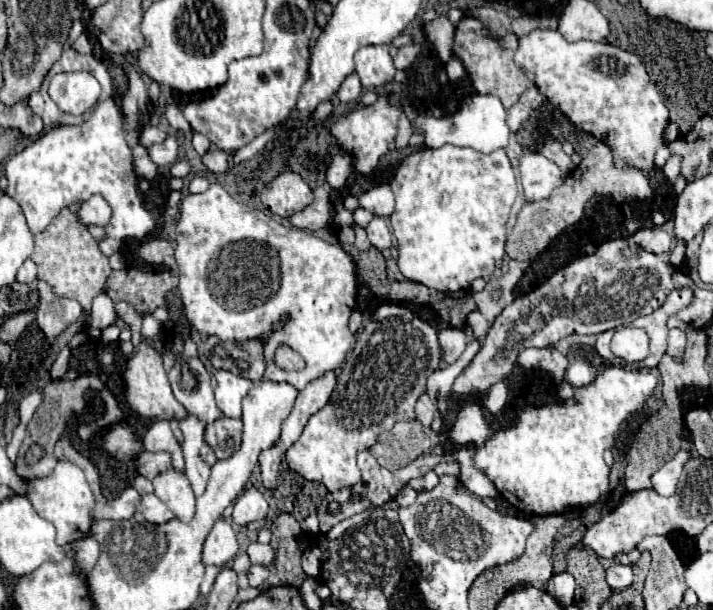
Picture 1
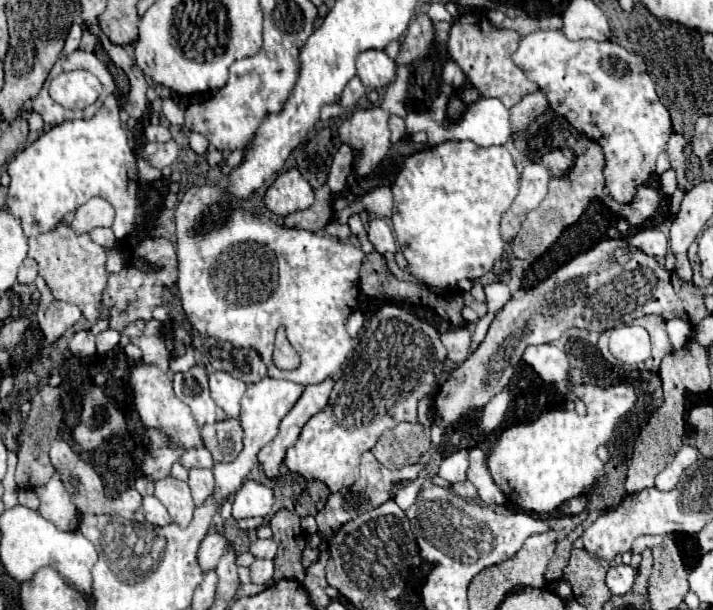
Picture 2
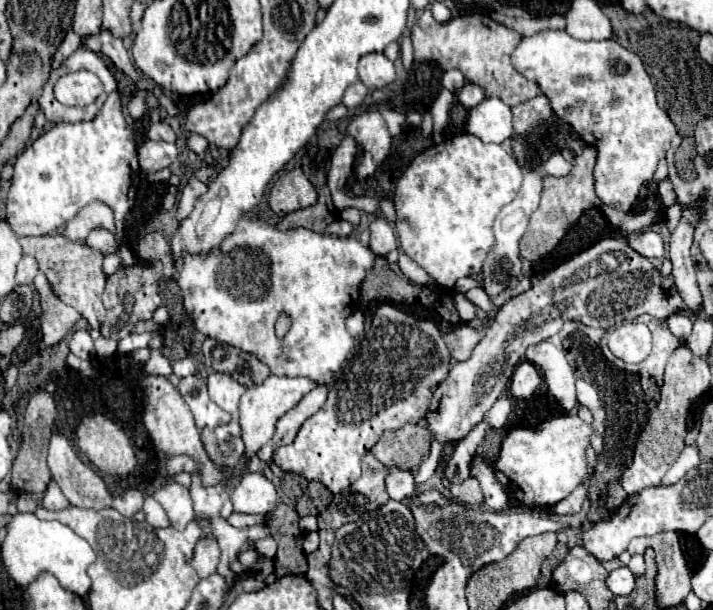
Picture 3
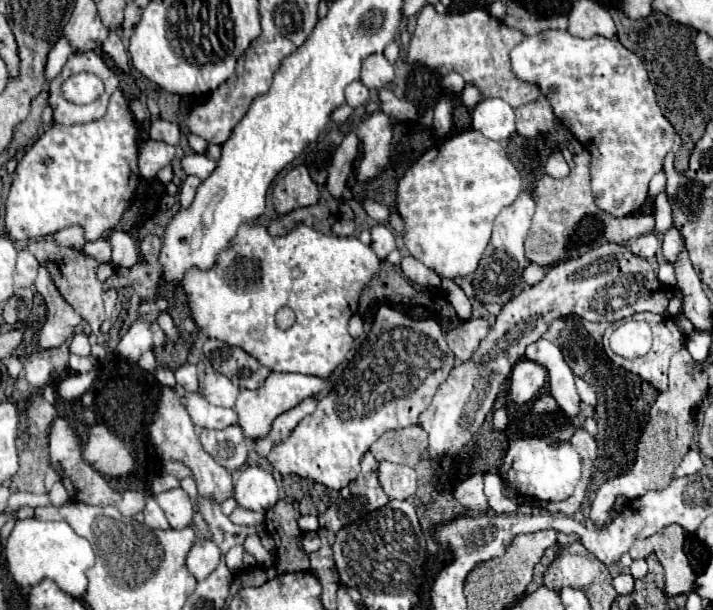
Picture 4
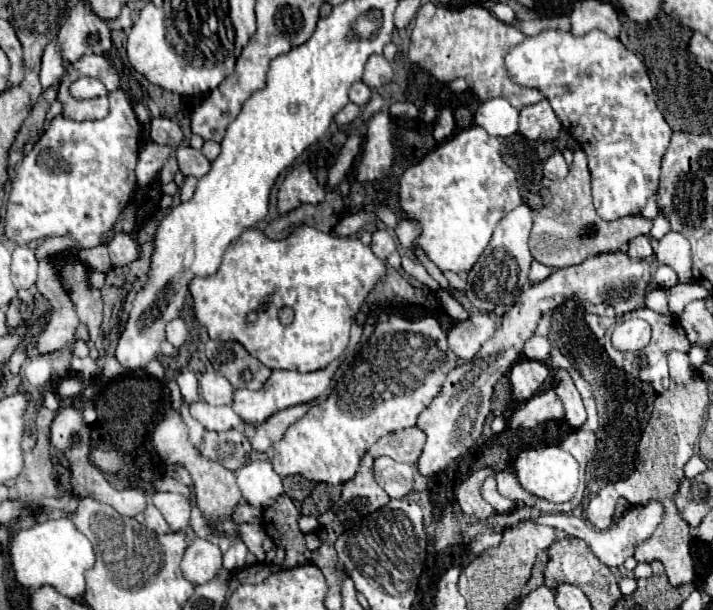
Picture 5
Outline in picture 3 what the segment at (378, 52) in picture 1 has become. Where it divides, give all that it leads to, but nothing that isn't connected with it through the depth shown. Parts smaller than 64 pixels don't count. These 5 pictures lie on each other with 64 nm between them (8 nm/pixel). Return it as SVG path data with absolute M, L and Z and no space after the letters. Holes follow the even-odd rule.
M372 52L360 58L358 62L358 76L360 80L370 88L384 88L388 84L394 82L396 70L394 70L394 62L390 62L384 54L380 52Z

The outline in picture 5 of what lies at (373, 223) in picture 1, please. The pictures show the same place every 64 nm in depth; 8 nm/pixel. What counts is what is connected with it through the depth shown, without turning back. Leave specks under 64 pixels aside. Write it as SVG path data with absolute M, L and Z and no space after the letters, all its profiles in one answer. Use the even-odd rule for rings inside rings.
M378 228L378 230L374 230L370 248L374 250L374 254L376 254L380 260L386 260L386 258L396 250L394 238L392 238L392 234L388 232L388 228Z

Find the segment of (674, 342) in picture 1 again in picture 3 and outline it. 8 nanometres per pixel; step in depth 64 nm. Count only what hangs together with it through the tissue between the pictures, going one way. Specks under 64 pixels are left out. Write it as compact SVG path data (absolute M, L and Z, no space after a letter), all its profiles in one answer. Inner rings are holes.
M676 314L676 316L668 318L668 328L684 344L686 338L690 336L690 332L692 332L692 320L688 320L686 316L678 316Z

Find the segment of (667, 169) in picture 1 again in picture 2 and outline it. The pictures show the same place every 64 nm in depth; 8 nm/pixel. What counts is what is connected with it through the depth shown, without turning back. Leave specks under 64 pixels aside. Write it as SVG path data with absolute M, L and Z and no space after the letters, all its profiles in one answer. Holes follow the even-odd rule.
M668 168L662 176L660 176L660 184L662 184L662 190L670 196L670 194L674 194L674 190L676 190L676 172L674 172L674 168Z

